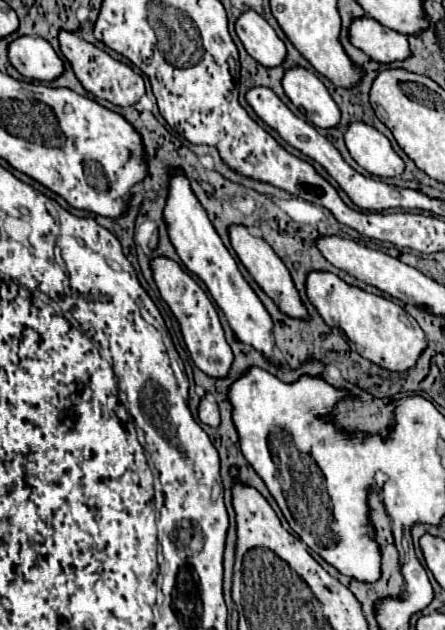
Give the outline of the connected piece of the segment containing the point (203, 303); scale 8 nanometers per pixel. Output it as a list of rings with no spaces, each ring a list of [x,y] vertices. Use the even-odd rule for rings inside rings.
[[[168,257],[154,259],[152,261],[152,271],[154,271],[154,281],[160,289],[162,299],[170,305],[172,313],[176,315],[176,319],[180,323],[186,347],[188,347],[196,367],[202,373],[206,373],[208,377],[214,377],[214,379],[226,377],[230,367],[232,367],[234,353],[232,353],[230,345],[224,339],[224,329],[220,325],[218,313],[216,313],[214,305],[210,303],[210,299],[206,297],[206,293],[198,287],[198,283],[188,273],[182,271],[182,267],[176,261],[172,261]]]

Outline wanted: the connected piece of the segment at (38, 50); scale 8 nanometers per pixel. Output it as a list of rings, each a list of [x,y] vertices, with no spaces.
[[[20,37],[8,47],[10,63],[20,75],[34,81],[54,81],[64,73],[64,63],[42,37]]]

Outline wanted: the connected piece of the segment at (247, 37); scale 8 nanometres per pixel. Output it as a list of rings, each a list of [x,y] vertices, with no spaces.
[[[246,11],[236,21],[236,33],[248,55],[264,67],[278,67],[286,59],[286,45],[256,11]]]

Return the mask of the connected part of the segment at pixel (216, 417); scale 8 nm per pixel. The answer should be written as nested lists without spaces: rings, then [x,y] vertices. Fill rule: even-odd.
[[[206,395],[202,401],[200,401],[200,407],[198,407],[198,415],[200,415],[200,421],[210,425],[210,427],[218,427],[220,425],[220,409],[218,409],[218,403],[214,397]]]

